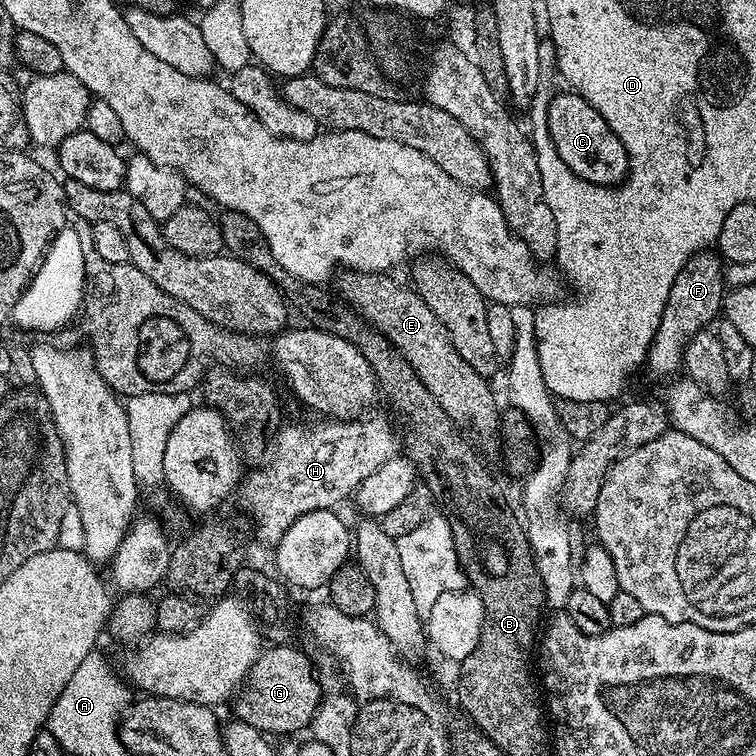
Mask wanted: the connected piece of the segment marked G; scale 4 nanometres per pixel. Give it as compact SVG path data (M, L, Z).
M291 643L268 646L254 662L243 688L236 693L235 719L249 723L269 737L288 736L309 727L320 709L320 680L307 652Z

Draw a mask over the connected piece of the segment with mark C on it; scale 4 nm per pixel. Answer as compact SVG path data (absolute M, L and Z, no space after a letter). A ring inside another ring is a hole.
M571 90L563 91L548 104L548 136L557 158L577 176L577 181L607 188L623 184L628 179L626 146L586 98Z

